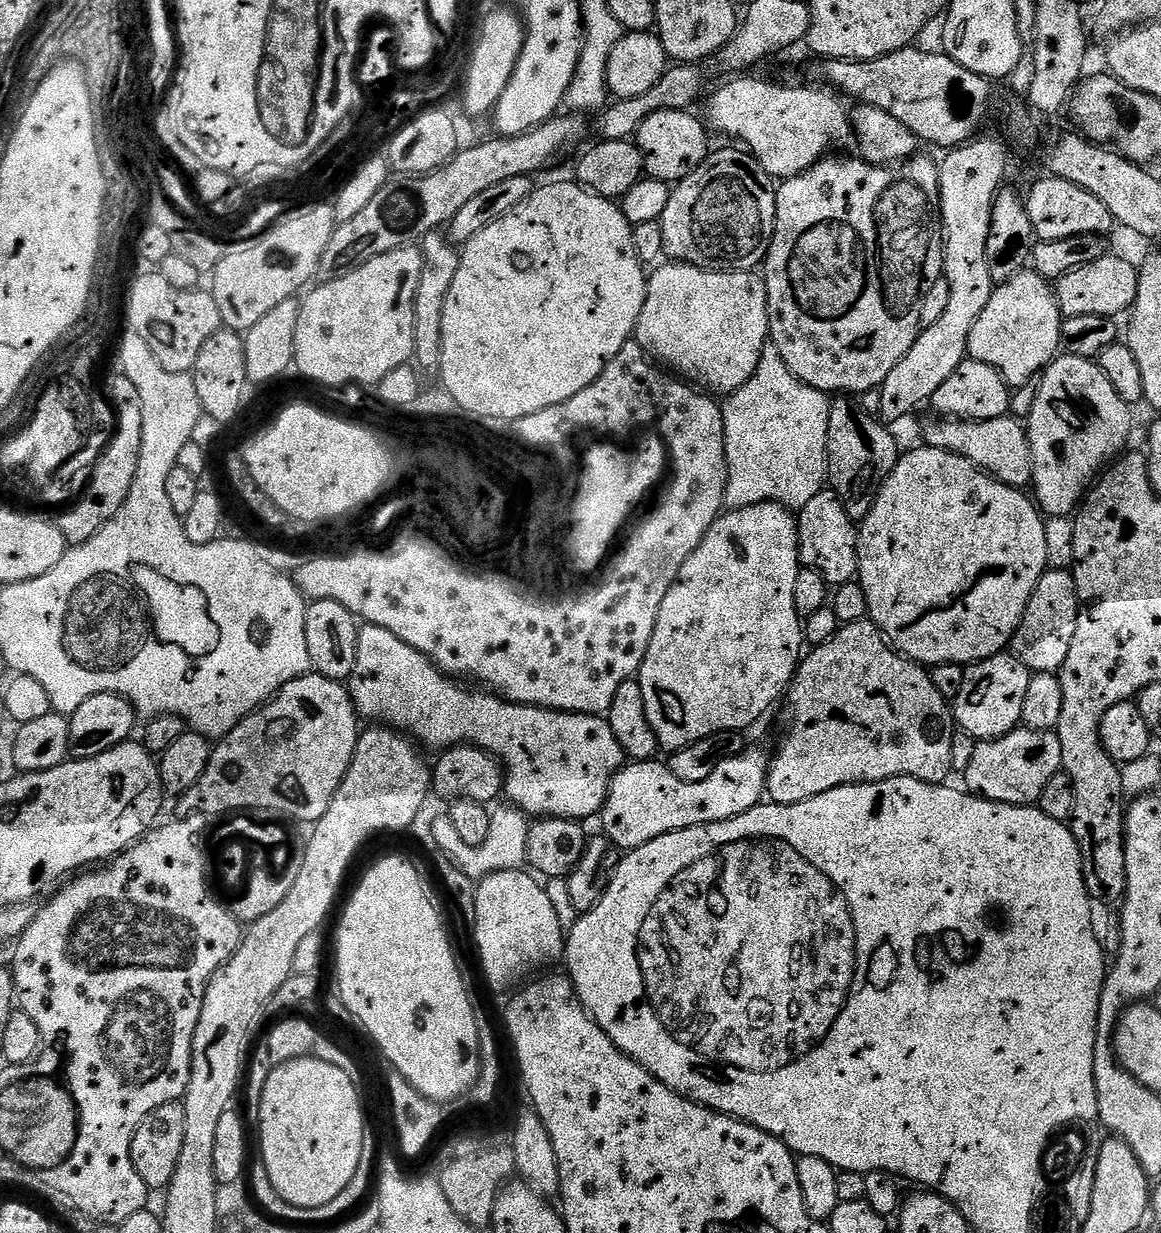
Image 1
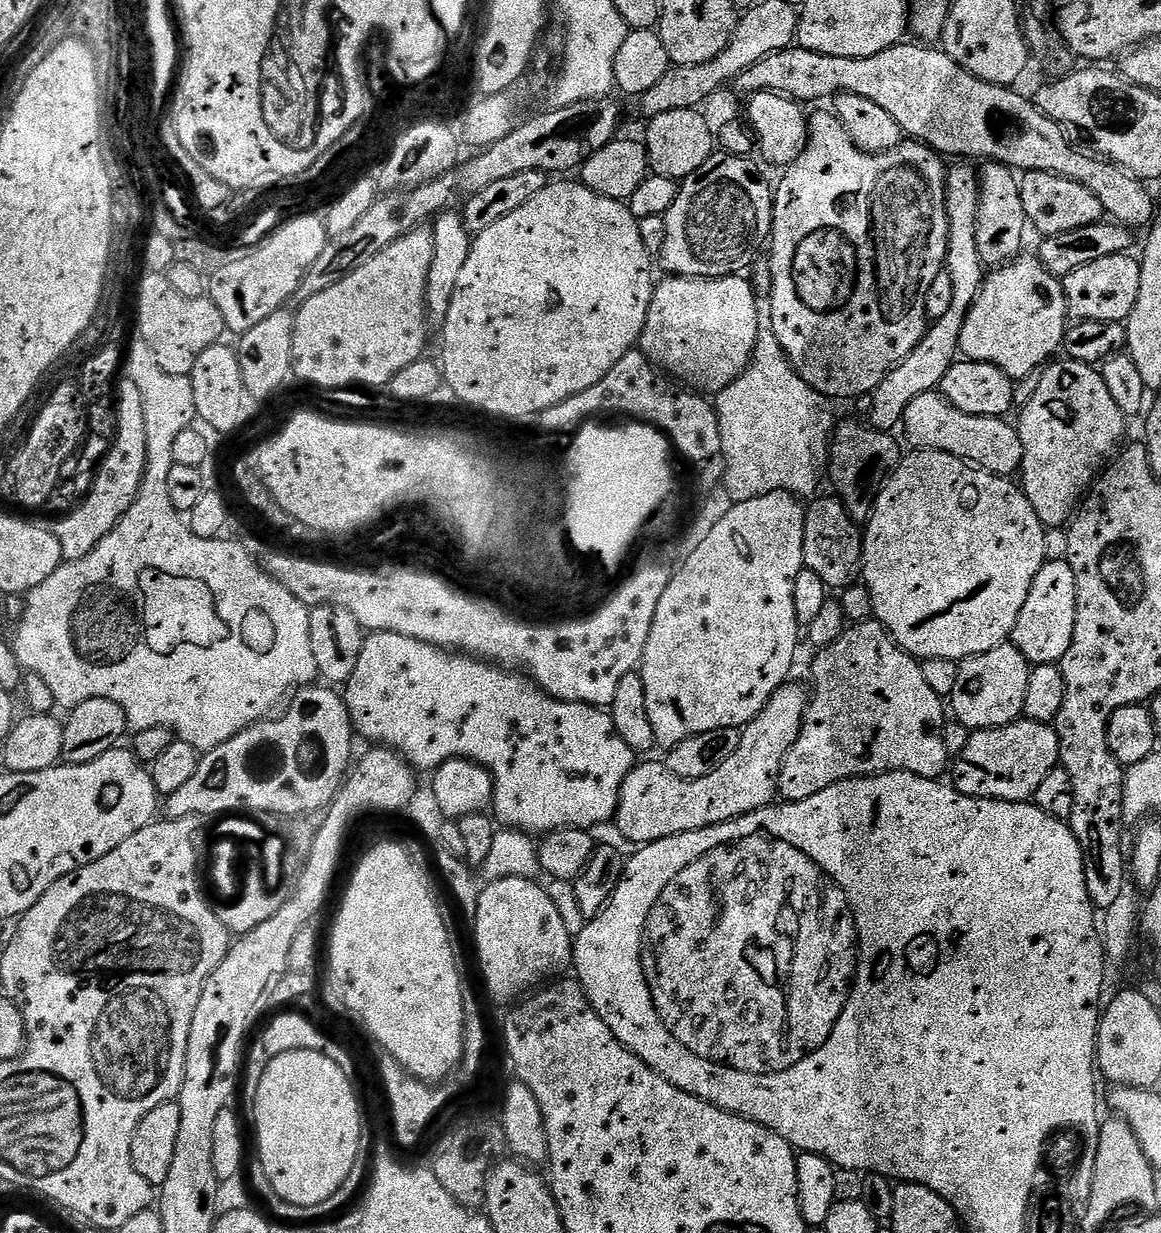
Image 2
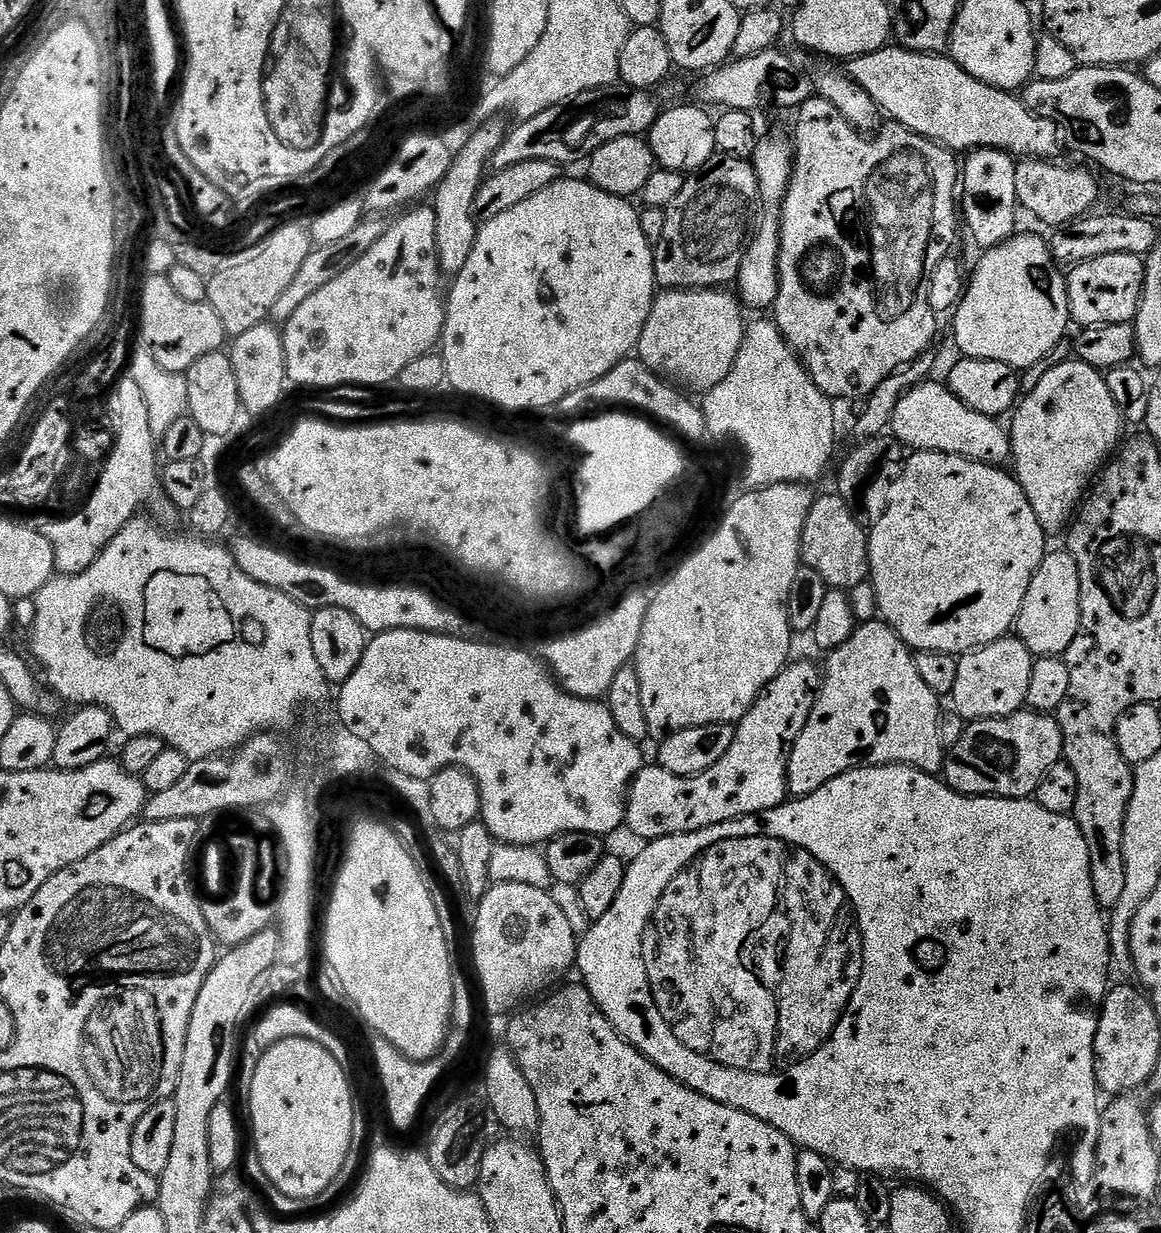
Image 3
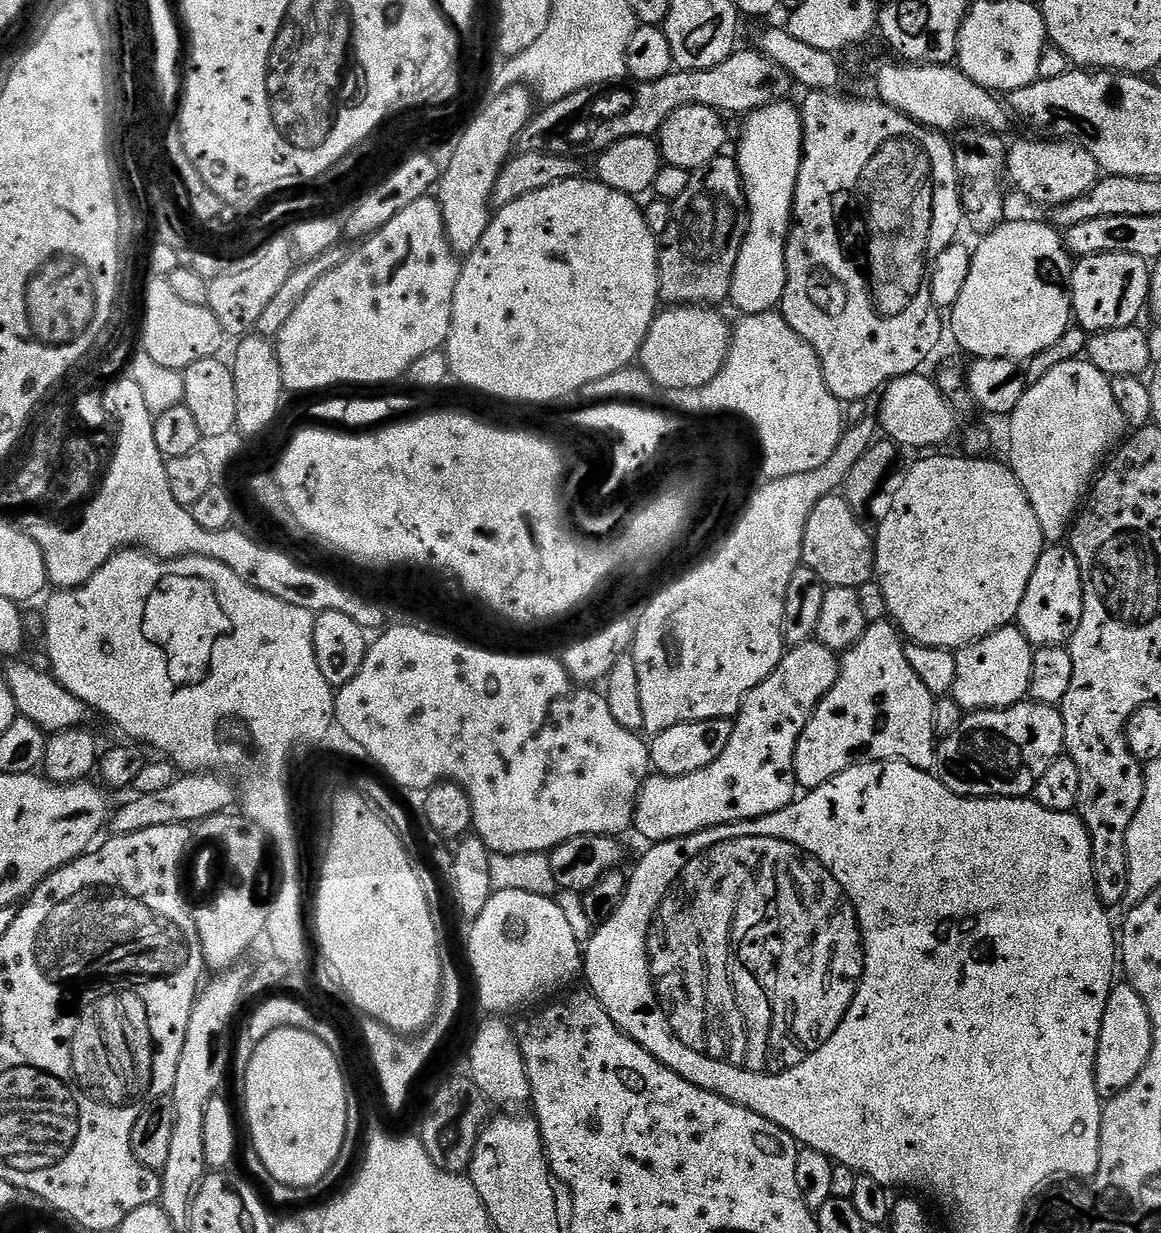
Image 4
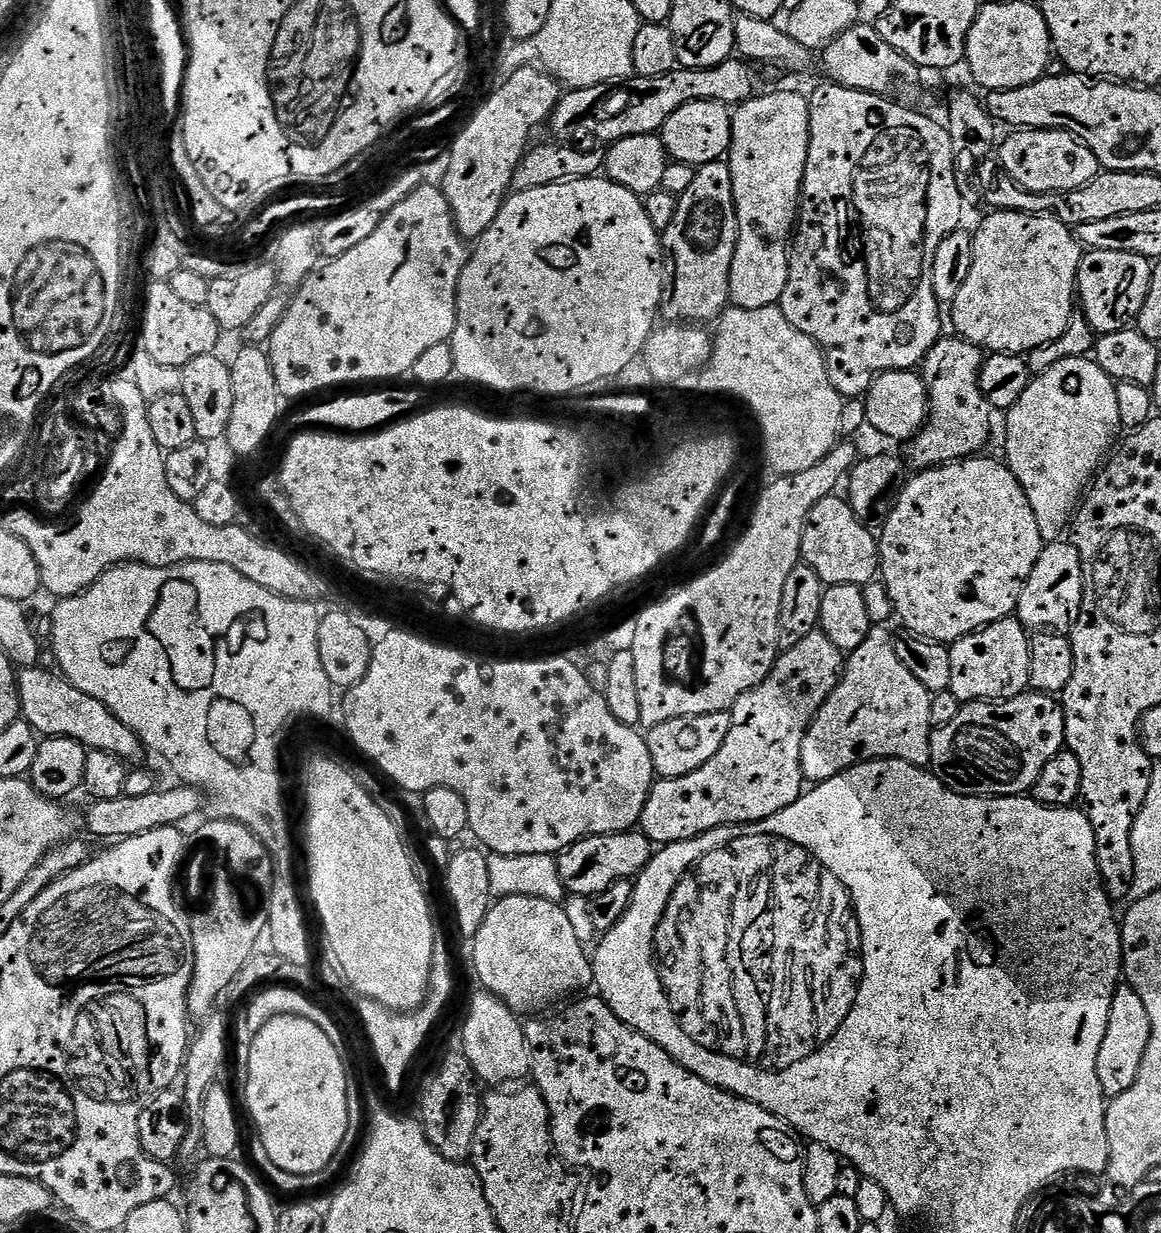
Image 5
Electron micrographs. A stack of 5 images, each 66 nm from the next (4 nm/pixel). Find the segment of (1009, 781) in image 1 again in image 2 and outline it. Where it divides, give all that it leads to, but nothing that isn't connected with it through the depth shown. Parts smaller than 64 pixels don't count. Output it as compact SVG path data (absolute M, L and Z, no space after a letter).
M1021 718L1001 728L973 731L966 748L951 765L950 780L963 796L1028 802L1035 797L1042 778L1059 764L1060 743L1055 727Z

